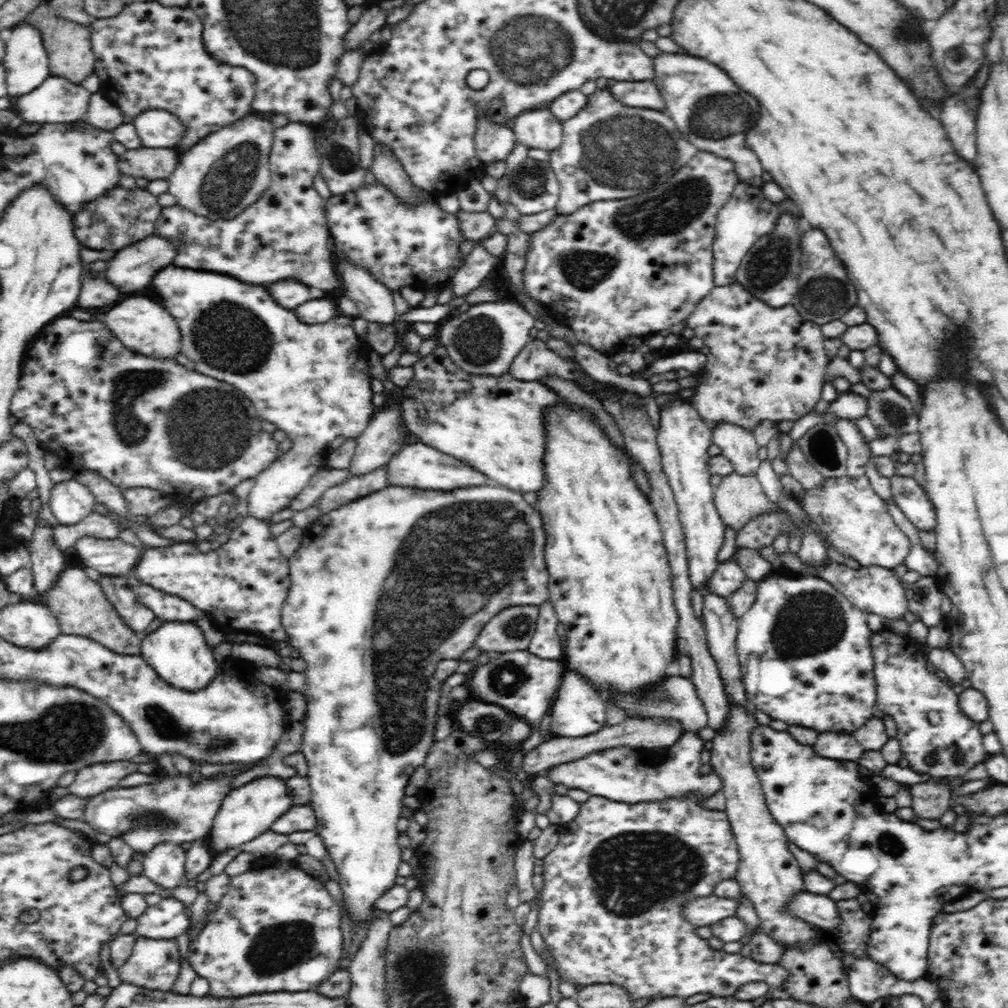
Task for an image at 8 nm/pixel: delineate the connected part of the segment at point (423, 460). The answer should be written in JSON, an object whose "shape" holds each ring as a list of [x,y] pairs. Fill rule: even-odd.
{"shape":[[[422,442],[404,445],[385,468],[387,486],[449,491],[452,488],[470,488],[470,486],[488,484],[488,478],[482,472],[478,472],[478,470],[470,468],[468,464],[462,464],[460,460],[456,460],[452,456],[446,456],[446,454],[426,446]]]}

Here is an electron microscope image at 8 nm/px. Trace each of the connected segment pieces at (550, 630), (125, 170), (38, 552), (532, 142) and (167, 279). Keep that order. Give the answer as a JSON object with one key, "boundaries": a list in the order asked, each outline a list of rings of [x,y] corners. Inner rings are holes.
{"boundaries":[[[[550,600],[538,606],[536,630],[530,640],[528,650],[543,659],[563,660],[564,641],[557,632],[559,620]]],[[[146,148],[127,149],[127,151],[117,156],[117,167],[124,176],[132,178],[146,178],[146,180],[156,180],[157,178],[167,179],[177,167],[181,154],[176,148]]],[[[37,523],[27,550],[31,555],[30,569],[34,575],[34,589],[44,594],[56,584],[66,562],[63,550],[55,543],[53,528]]],[[[534,108],[516,116],[513,131],[517,142],[527,148],[552,152],[560,148],[563,140],[561,120],[549,108]]],[[[174,264],[157,272],[150,281],[150,288],[176,319],[181,332],[180,350],[194,362],[195,371],[234,386],[250,400],[259,417],[264,416],[262,420],[277,425],[278,430],[291,439],[291,449],[255,476],[255,484],[247,497],[248,514],[269,524],[271,516],[290,506],[312,476],[327,466],[330,442],[338,436],[357,440],[378,410],[372,403],[371,374],[366,357],[369,349],[354,331],[354,318],[340,313],[324,323],[308,324],[298,320],[294,308],[282,308],[273,300],[264,284],[250,286],[232,276],[186,270]]]]}

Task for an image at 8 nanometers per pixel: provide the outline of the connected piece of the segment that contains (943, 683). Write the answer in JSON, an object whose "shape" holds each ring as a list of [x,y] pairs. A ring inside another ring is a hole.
{"shape":[[[888,623],[878,632],[873,632],[871,638],[873,650],[874,677],[877,684],[877,707],[895,720],[898,728],[896,738],[900,741],[902,756],[909,762],[910,768],[917,773],[929,774],[936,778],[949,776],[964,776],[970,768],[984,761],[986,752],[982,746],[982,734],[975,723],[966,716],[959,707],[957,694],[952,685],[939,673],[932,674],[922,659],[921,647],[908,634],[895,634]],[[963,752],[962,761],[956,761],[954,756]]]}

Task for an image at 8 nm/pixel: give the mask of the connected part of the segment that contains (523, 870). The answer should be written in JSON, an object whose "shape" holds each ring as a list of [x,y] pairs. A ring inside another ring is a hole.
{"shape":[[[526,840],[518,852],[515,852],[516,885],[519,890],[519,899],[522,903],[532,902],[536,897],[532,877],[534,871],[534,860],[532,841]]]}

